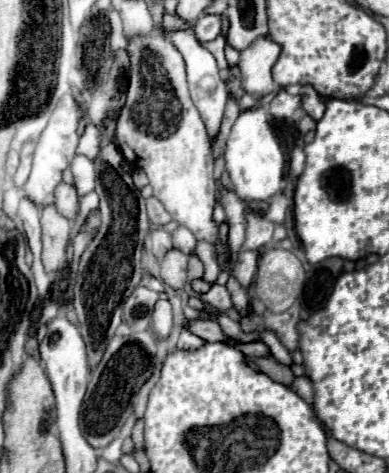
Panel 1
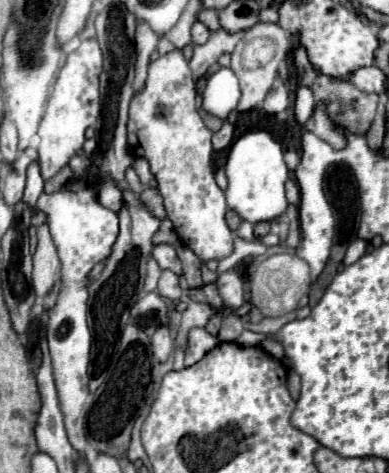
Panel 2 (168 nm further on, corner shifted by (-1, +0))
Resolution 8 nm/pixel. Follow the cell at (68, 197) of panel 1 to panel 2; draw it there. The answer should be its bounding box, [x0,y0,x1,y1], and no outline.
[37,177,119,455]

